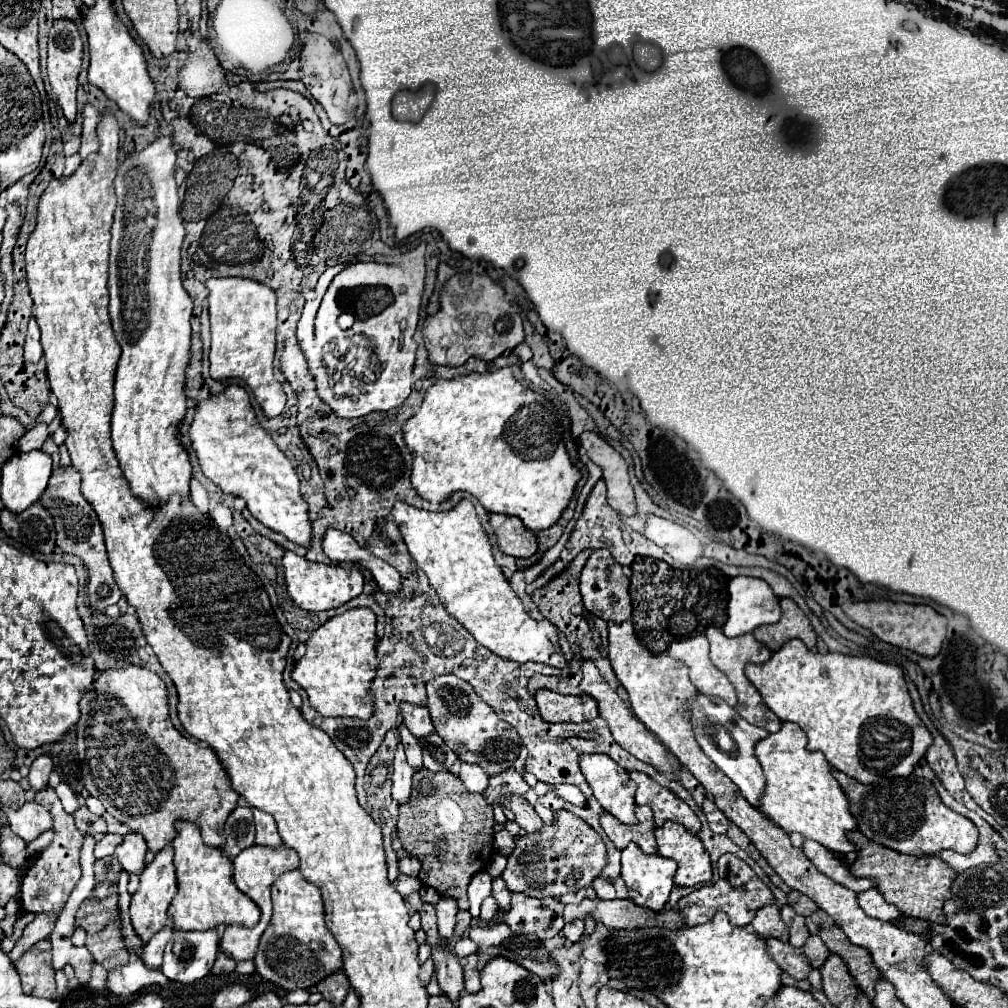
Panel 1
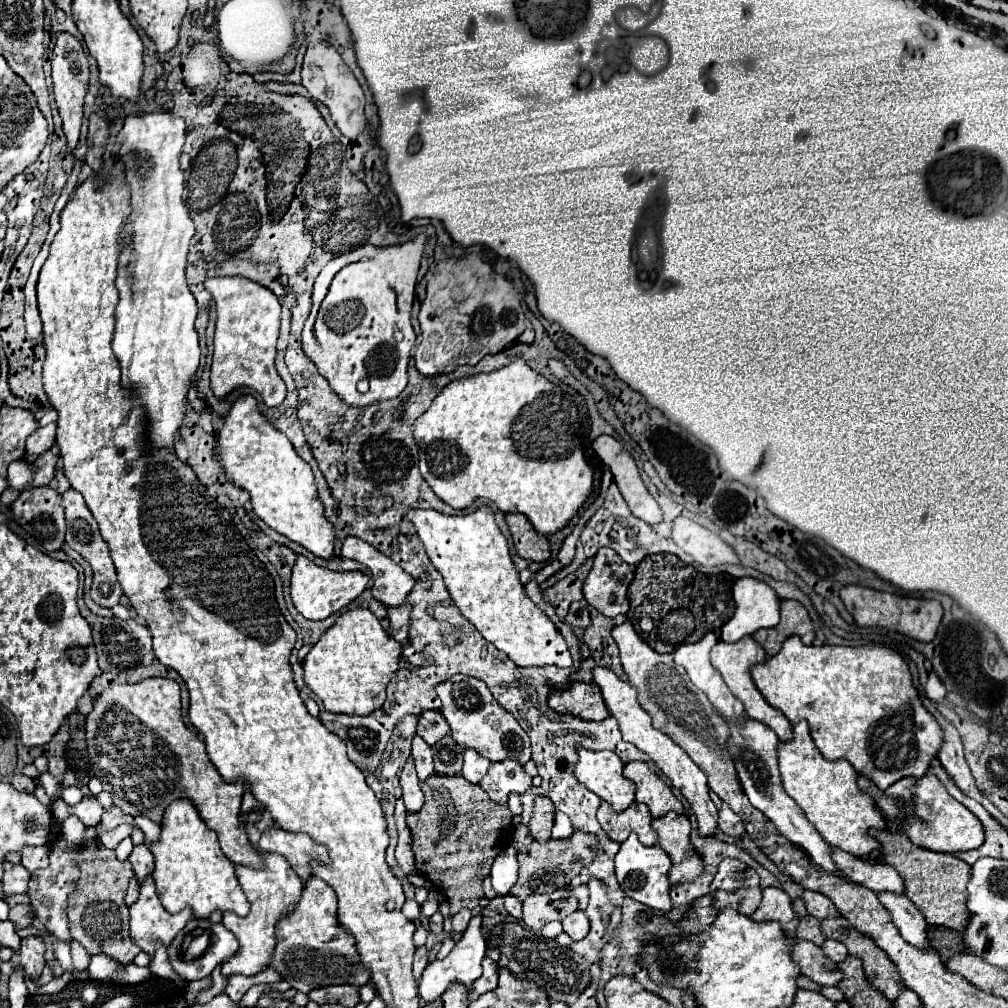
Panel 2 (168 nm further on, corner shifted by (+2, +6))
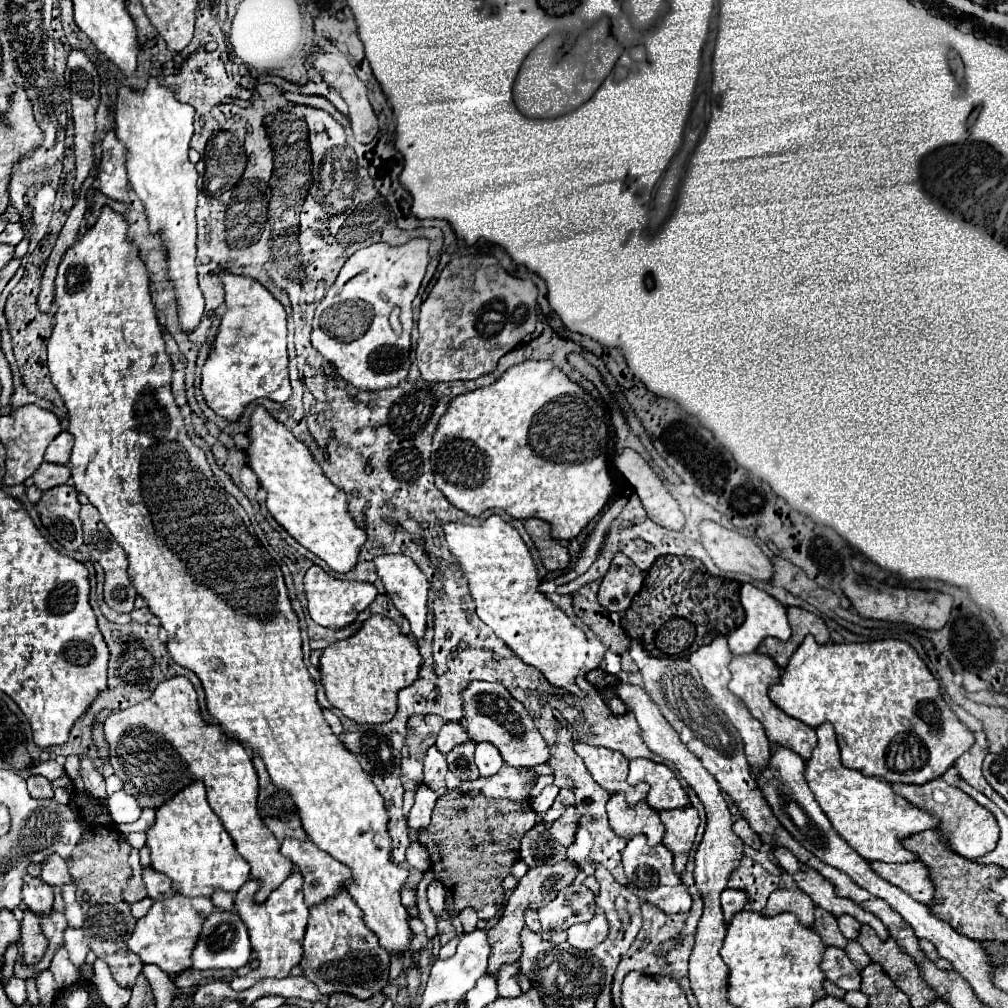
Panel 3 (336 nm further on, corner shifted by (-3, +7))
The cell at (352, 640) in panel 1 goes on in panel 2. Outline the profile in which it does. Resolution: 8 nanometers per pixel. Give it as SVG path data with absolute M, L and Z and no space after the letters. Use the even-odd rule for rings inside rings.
M369 609L343 613L311 647L303 659L305 685L323 701L331 713L369 715L385 703L385 687L397 671L401 643L389 637Z

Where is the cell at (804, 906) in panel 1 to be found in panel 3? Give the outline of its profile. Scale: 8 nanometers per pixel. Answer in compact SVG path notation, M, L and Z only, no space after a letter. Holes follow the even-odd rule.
M838 916L838 926L842 930L842 934L848 938L848 940L856 940L858 938L858 932L860 932L860 922L854 920L852 916Z

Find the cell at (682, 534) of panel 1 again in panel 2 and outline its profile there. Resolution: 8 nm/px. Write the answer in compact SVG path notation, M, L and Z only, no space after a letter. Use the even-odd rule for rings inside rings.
M677 517L673 521L671 539L677 547L689 553L701 565L719 565L719 563L739 563L733 549L719 539L713 531L701 527L699 523Z

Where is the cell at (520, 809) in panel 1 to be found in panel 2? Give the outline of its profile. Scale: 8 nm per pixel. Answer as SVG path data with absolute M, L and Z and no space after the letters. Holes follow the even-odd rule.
M537 795L535 803L533 803L533 815L529 821L529 831L531 831L533 839L545 841L551 837L553 815L555 815L555 807L553 807L551 799L545 795Z

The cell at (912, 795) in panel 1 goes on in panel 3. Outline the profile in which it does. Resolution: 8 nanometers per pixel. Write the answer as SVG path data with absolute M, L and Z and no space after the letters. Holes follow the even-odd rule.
M942 778L930 780L922 786L908 786L908 784L896 784L894 790L904 796L906 800L910 800L912 804L916 804L918 808L936 814L936 818L940 818L940 830L946 836L946 840L950 842L950 848L954 852L958 852L960 856L968 858L968 860L976 860L980 856L986 856L988 852L994 850L998 838L1000 838L1000 828L996 824L996 818L992 816L990 810L986 810L984 806L976 804L974 798L970 798L966 792L962 792L956 786L946 784Z

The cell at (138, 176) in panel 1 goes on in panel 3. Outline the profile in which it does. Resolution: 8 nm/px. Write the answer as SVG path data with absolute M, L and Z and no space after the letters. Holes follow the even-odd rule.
M156 76L148 78L148 84L142 92L132 90L128 86L118 88L118 100L116 100L116 138L126 144L128 148L128 180L132 190L138 194L138 198L146 206L146 216L150 222L152 232L160 232L160 238L168 246L168 268L170 268L170 280L174 282L176 296L178 296L178 316L180 324L186 332L192 332L204 312L204 298L198 288L198 272L196 272L196 194L198 194L198 172L196 166L188 160L190 150L190 138L194 134L194 108L190 104L182 104L174 98L172 90L158 84Z

